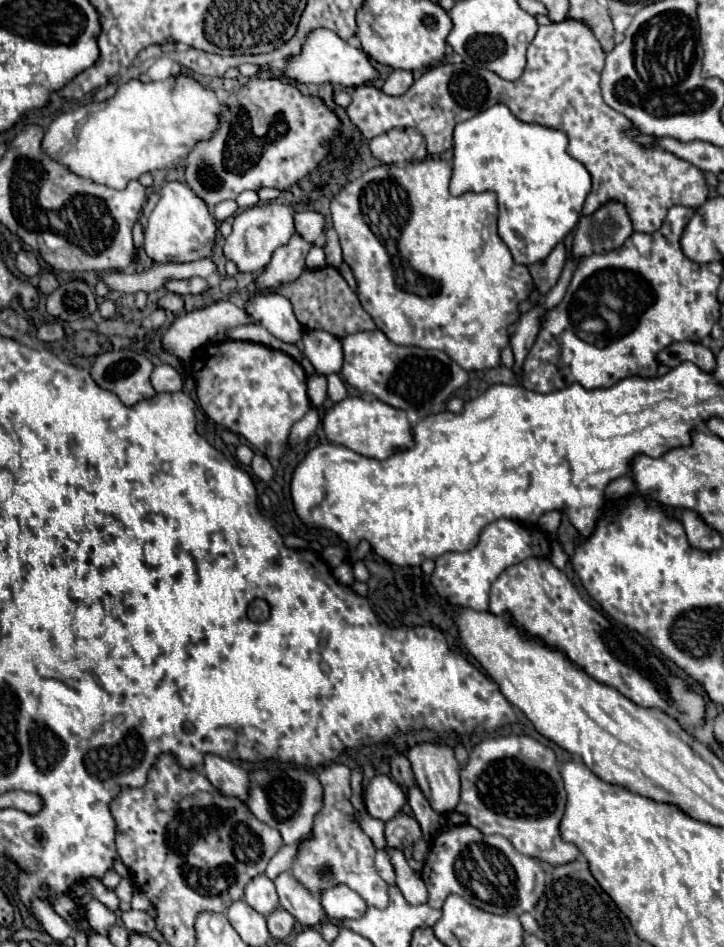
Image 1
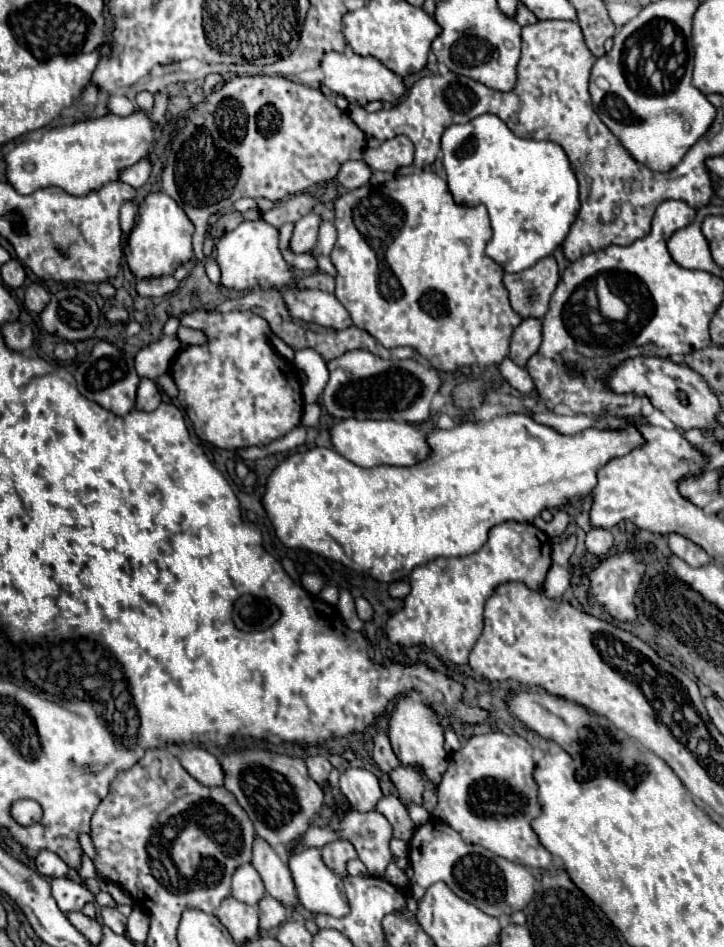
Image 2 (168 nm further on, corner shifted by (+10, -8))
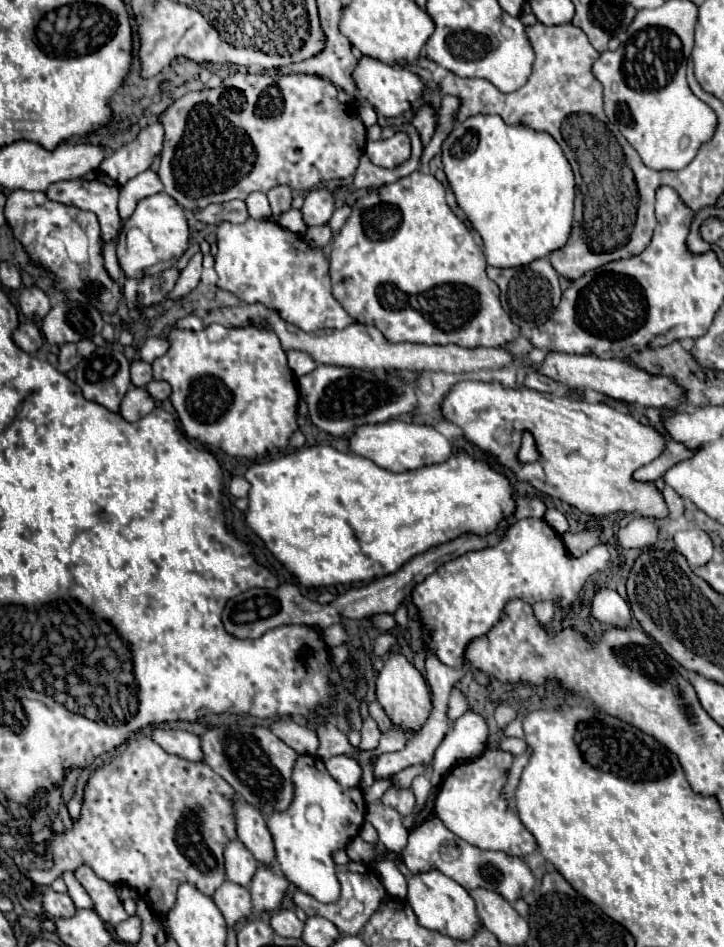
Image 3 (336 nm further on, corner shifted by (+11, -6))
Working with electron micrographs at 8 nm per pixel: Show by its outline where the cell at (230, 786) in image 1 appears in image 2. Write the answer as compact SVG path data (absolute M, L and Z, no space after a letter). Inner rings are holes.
M185 746L181 750L183 768L203 786L223 786L223 770L219 760L199 746Z

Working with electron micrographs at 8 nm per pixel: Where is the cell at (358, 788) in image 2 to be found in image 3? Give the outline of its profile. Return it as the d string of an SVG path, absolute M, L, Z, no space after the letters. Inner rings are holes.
M332 756L326 762L326 770L330 772L330 776L346 786L346 788L358 788L360 786L360 778L362 778L362 768L354 758L348 756Z

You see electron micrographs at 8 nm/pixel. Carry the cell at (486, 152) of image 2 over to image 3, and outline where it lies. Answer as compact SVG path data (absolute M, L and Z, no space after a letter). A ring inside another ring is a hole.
M498 114L472 116L460 122L442 144L442 164L460 210L484 240L484 256L490 266L526 266L562 248L572 226L574 174L554 138L522 124L508 126Z

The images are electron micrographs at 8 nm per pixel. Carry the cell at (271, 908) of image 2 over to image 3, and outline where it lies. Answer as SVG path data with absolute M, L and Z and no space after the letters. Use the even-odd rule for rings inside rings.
M258 864L254 878L250 882L252 906L258 912L276 910L284 898L286 888L288 888L288 880L282 874L278 874L272 866Z

